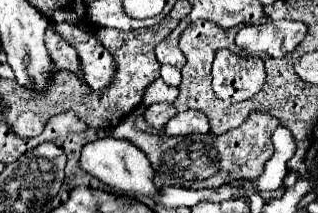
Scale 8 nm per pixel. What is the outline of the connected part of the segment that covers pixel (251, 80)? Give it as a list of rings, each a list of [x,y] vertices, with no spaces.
[[[219,49],[213,61],[213,91],[227,103],[241,103],[261,91],[265,83],[265,63],[261,57],[239,57],[229,49]]]

